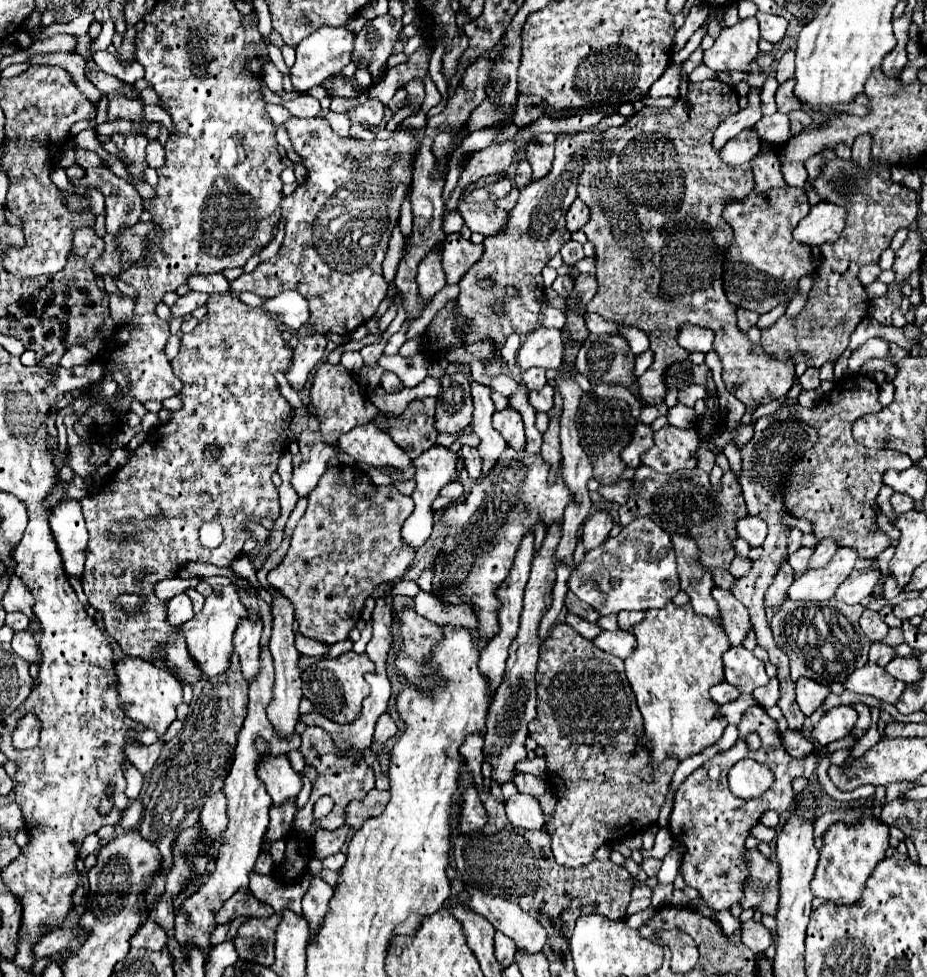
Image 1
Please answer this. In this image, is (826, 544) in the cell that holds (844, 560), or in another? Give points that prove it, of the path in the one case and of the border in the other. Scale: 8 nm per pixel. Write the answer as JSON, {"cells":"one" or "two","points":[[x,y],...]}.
{"cells":"two","points":[[809,568],[818,569],[829,565],[831,559],[835,556],[835,553],[837,553],[837,551],[840,549],[840,546]]}

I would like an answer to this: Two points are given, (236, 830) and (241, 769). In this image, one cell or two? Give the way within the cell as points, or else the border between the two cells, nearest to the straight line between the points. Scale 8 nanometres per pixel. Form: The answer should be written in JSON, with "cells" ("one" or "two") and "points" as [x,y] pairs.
{"cells":"one","points":[[234,815]]}

